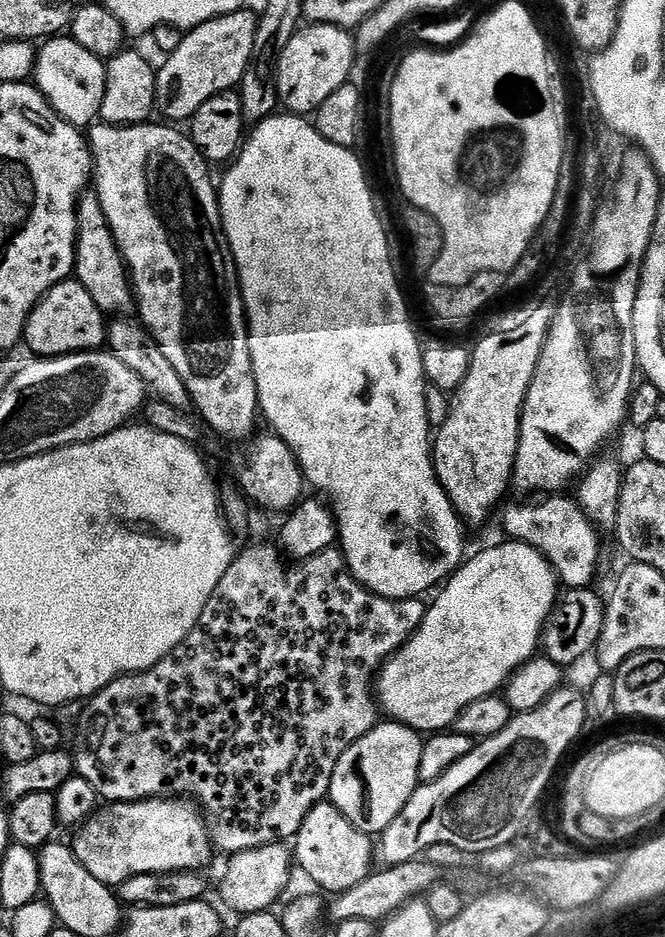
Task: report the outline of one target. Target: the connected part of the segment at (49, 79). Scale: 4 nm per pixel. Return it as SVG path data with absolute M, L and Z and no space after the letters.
M57 34L45 39L39 45L36 58L36 71L34 73L35 87L40 89L41 94L50 102L50 106L66 122L70 122L81 130L97 123L102 110L102 98L106 94L106 64L98 59L90 50L78 46L78 42L68 34Z

